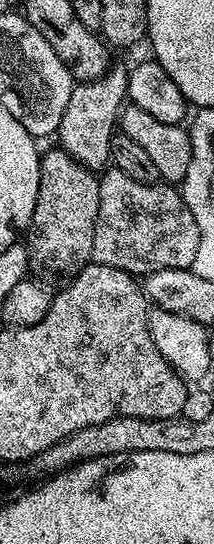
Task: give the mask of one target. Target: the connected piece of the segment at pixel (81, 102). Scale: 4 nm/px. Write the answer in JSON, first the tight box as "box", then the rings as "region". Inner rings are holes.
{"box":[55,66,129,169],"region":[[[109,66],[108,72],[97,79],[77,82],[66,104],[66,113],[58,125],[55,138],[74,161],[93,169],[100,169],[109,162],[111,139],[118,131],[118,120],[128,97],[129,68]],[[101,166],[101,167],[100,167]]]}

